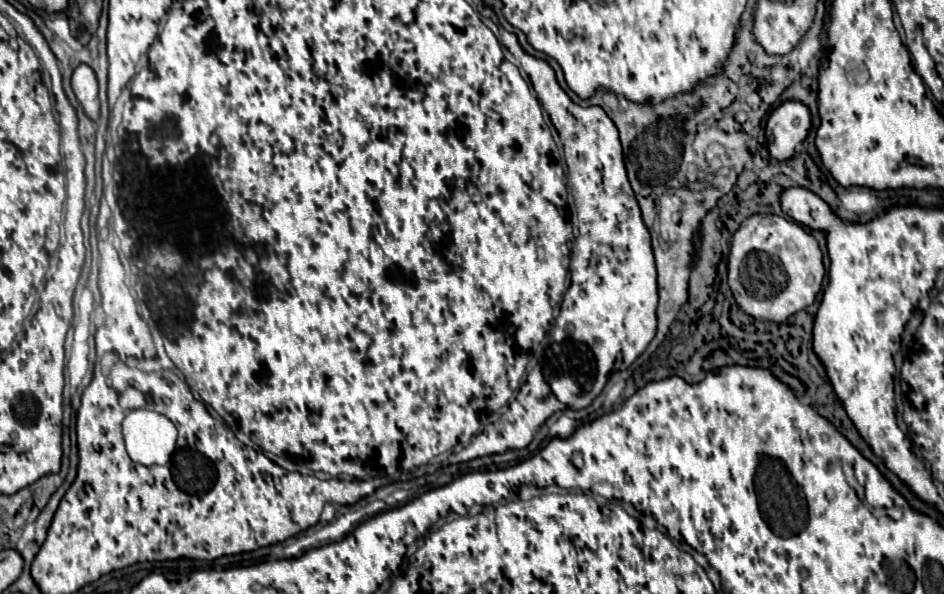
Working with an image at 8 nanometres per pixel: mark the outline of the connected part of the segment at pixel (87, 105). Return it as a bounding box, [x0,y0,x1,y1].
[72,64,100,120]

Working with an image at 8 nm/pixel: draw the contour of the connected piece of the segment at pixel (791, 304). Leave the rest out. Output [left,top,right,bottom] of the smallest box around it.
[728,214,824,322]

